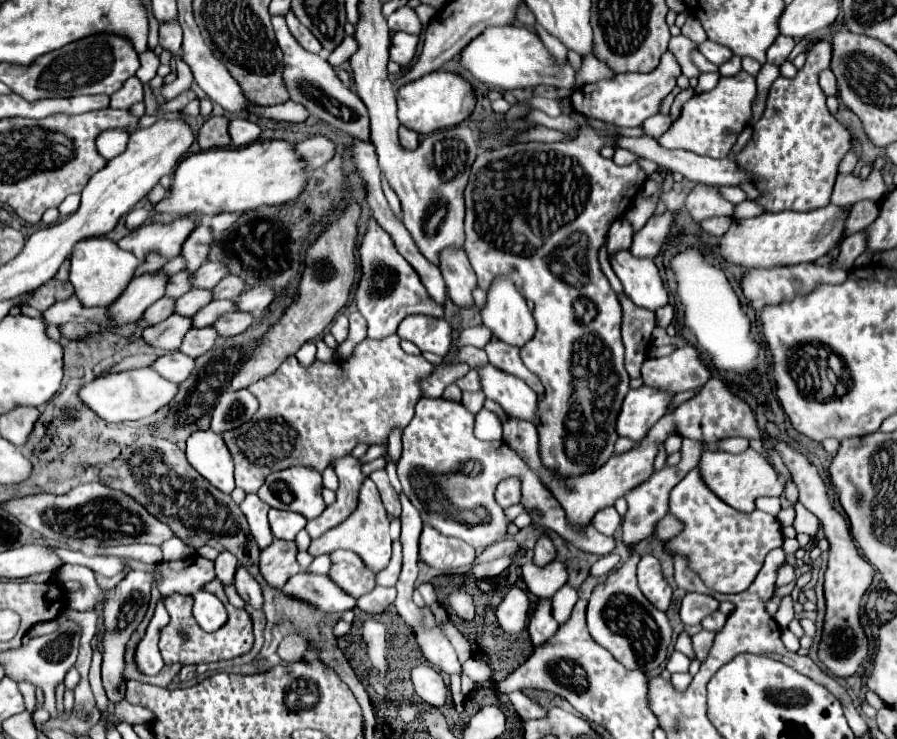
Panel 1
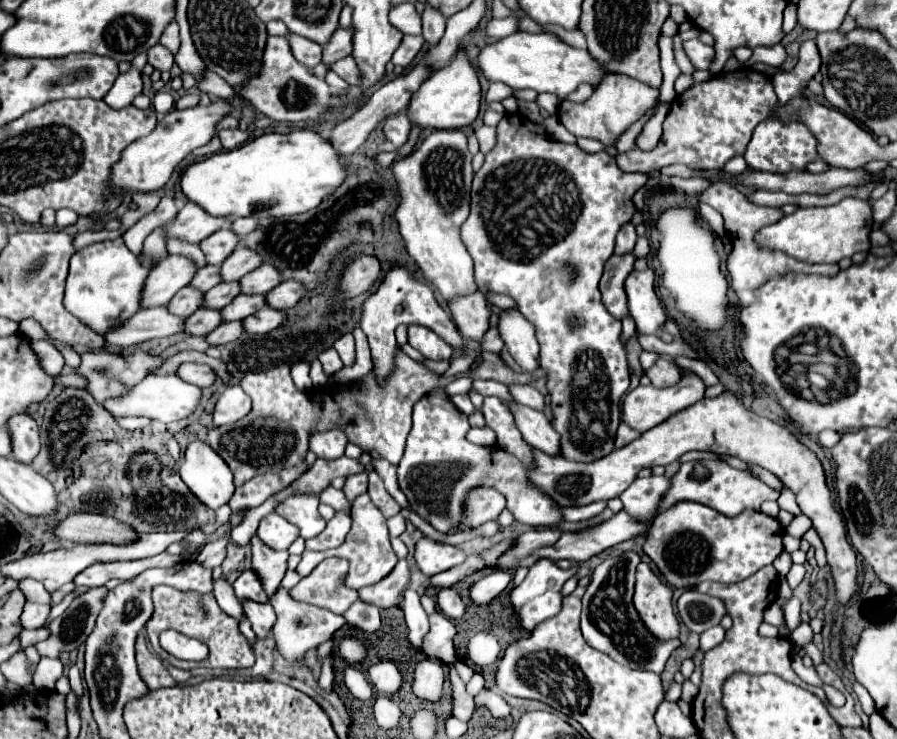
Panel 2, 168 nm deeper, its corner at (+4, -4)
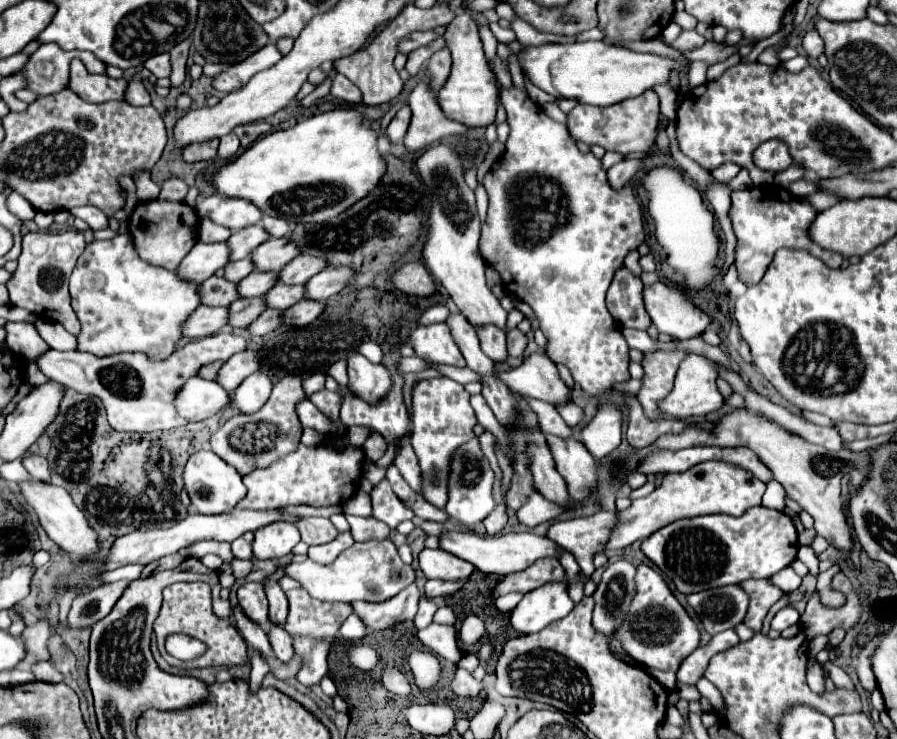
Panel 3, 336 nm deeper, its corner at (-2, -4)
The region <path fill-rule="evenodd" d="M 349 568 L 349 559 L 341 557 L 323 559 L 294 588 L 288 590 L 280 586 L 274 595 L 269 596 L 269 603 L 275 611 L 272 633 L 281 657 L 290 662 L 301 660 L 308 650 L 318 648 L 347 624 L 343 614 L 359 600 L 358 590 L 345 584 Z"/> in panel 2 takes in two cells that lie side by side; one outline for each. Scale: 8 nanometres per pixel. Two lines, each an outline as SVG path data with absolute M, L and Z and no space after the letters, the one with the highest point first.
M323 559L307 577L289 589L290 595L298 601L324 606L333 613L344 614L359 600L358 590L345 584L349 568L349 559Z
M280 586L274 592L274 595L269 596L269 603L275 611L275 622L272 633L275 639L275 646L281 653L281 657L291 661L301 660L306 655L306 652L314 647L325 643L341 629L346 622L343 614L333 613L330 609L325 609L324 606L311 605L305 601L298 601L290 595L290 590Z

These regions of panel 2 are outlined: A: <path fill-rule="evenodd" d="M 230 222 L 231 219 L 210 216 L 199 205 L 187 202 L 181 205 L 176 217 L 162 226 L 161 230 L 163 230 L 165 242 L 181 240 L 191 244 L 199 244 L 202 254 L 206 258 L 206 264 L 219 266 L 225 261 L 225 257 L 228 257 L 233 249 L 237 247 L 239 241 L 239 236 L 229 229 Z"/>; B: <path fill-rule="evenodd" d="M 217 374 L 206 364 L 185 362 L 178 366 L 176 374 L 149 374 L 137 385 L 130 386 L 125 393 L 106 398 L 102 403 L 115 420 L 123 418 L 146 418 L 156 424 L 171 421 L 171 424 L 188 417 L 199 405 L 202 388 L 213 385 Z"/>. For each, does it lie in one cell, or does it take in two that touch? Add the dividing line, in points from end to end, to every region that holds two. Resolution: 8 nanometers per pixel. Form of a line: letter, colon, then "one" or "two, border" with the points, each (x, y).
A: two, border (228, 226), (226, 225), (208, 234), (198, 243)
B: two, border (174, 374), (197, 385), (201, 389)

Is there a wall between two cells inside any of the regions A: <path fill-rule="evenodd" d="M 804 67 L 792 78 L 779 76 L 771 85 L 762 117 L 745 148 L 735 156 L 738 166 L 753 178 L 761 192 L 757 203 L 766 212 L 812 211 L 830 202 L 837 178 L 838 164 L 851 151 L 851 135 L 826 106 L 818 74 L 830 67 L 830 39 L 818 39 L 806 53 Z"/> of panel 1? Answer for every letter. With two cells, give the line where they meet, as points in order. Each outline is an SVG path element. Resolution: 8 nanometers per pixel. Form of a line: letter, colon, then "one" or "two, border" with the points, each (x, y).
A: one

